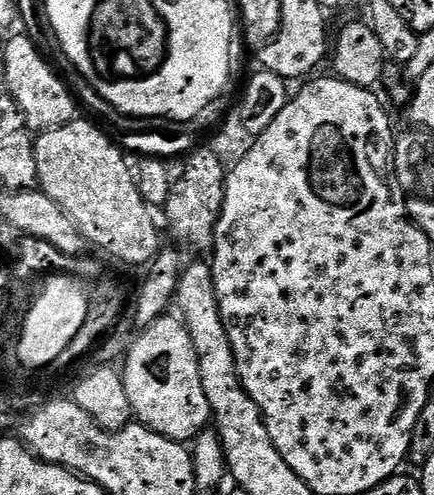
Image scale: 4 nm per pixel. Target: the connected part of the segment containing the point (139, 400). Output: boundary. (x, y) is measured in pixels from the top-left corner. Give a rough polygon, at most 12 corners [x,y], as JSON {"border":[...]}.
{"border":[[157,318],[121,371],[134,418],[189,443],[211,421],[192,336]]}

